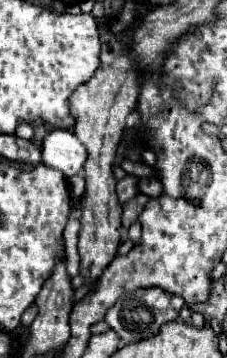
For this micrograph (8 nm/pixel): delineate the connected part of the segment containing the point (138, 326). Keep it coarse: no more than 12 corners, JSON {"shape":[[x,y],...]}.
{"shape":[[162,288],[124,292],[104,322],[126,342],[158,334],[184,300]]}

